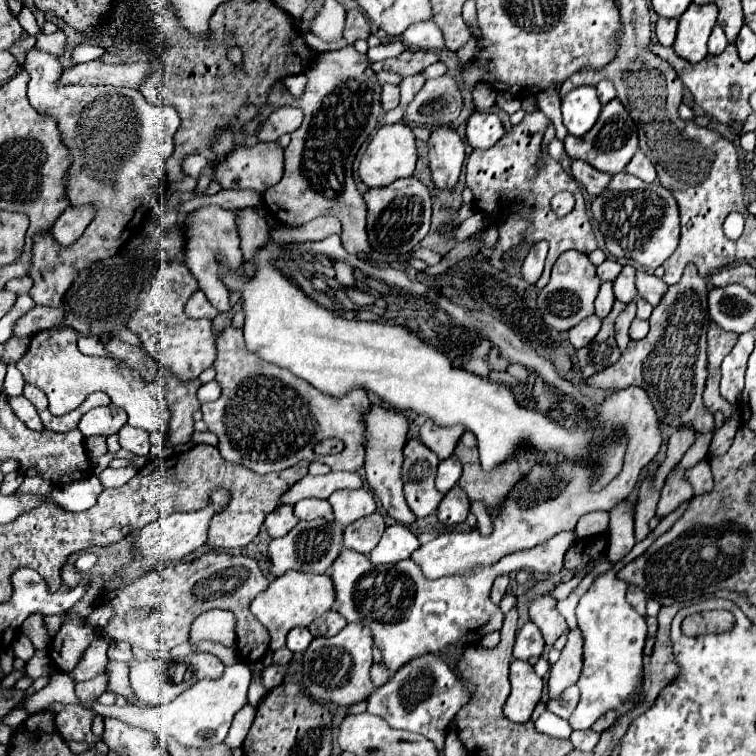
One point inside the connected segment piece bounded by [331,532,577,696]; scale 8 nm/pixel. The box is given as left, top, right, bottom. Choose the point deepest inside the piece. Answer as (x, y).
(392, 600)

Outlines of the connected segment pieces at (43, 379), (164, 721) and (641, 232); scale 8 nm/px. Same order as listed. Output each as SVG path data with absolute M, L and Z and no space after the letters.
M51 328L31 336L31 346L25 356L15 364L25 382L39 386L49 398L49 412L53 416L63 416L85 402L85 398L97 390L107 392L111 402L123 408L129 416L129 424L135 428L143 428L151 434L161 434L159 442L167 442L167 430L171 422L171 410L161 394L157 384L149 384L139 376L137 370L117 364L111 358L85 356L77 348L75 330L67 328Z
M235 664L225 668L223 676L217 680L201 680L183 690L173 702L165 706L155 706L155 708L131 708L131 706L103 706L99 702L89 704L89 710L95 710L99 716L115 716L131 726L159 732L159 734L169 734L173 736L181 746L193 746L193 748L205 748L213 744L221 744L229 732L229 726L233 722L233 716L237 714L239 708L247 704L247 690L251 682L251 672L247 664Z
M619 172L613 176L609 188L593 200L591 212L605 236L609 254L615 258L633 258L641 266L655 270L679 244L679 208L673 194L659 182L647 184L637 176Z

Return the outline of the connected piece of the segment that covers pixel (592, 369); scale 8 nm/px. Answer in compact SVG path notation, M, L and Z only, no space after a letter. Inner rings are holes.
M615 302L611 314L607 318L603 318L603 326L597 332L597 336L593 338L593 342L577 350L581 374L583 374L585 380L591 374L597 374L599 370L605 370L607 366L611 366L619 360L621 350L617 348L617 342L615 342L615 336L613 336L613 322L623 308L625 308L623 302Z

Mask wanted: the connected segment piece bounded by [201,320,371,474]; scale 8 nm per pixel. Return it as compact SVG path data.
M231 320L225 324L221 336L217 338L215 370L217 370L215 380L221 386L221 396L215 402L203 404L201 412L203 412L203 420L205 420L207 428L219 436L217 448L227 462L237 462L257 474L279 472L289 466L295 466L299 460L309 460L309 462L317 460L313 446L323 438L335 436L335 438L343 440L345 448L339 454L321 456L321 462L325 462L331 470L357 472L359 468L363 468L365 448L363 448L361 434L363 434L363 426L365 426L365 414L371 404L365 390L351 390L343 398L333 398L329 394L319 392L315 386L293 376L289 370L263 362L257 354L251 354L243 340L243 328L235 328Z

